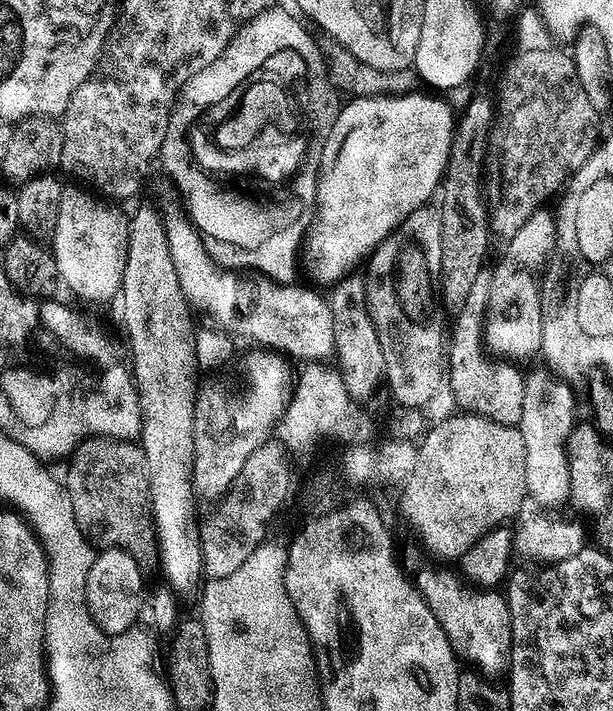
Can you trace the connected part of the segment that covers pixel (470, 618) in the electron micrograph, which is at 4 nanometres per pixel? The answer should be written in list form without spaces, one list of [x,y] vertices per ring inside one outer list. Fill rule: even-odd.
[[[436,567],[440,568],[426,568],[414,578],[417,592],[438,618],[450,646],[465,665],[488,678],[495,678],[499,672],[501,675],[512,655],[512,615],[507,599],[501,593],[499,596],[499,591],[469,586],[455,571],[447,572],[447,567]]]

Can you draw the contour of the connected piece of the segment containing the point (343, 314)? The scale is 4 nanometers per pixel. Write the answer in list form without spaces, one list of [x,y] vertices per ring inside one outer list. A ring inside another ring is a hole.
[[[349,274],[340,280],[337,284],[331,285],[330,292],[332,296],[327,297],[328,305],[334,318],[334,361],[338,364],[338,378],[345,387],[348,397],[351,401],[358,404],[370,399],[376,392],[379,384],[381,387],[384,375],[384,359],[382,358],[381,343],[378,342],[378,336],[374,326],[370,322],[368,309],[365,308],[365,286],[364,276],[358,274]]]

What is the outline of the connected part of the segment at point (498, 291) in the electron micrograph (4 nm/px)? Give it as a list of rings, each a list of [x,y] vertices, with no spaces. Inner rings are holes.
[[[542,207],[530,214],[530,218],[526,218],[522,225],[522,230],[507,237],[505,244],[508,245],[505,246],[496,269],[491,269],[490,272],[490,292],[488,308],[484,311],[482,341],[484,348],[493,357],[504,362],[528,360],[540,352],[542,310],[538,277],[542,265],[549,259],[556,244],[556,217],[548,211],[547,207]]]

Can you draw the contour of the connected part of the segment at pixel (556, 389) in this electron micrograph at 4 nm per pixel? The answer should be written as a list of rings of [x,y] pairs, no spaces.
[[[549,371],[528,372],[524,377],[522,394],[522,418],[518,425],[522,434],[522,443],[526,446],[526,490],[527,499],[536,503],[540,510],[560,508],[569,503],[570,472],[566,443],[572,433],[574,419],[572,411],[576,404],[567,383],[552,375]]]

